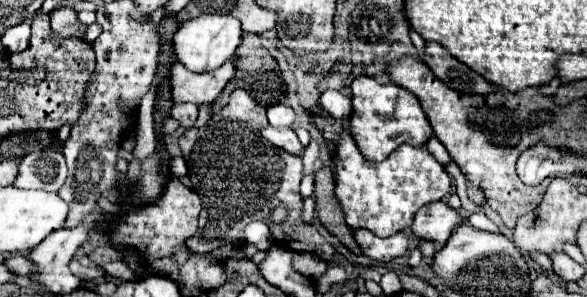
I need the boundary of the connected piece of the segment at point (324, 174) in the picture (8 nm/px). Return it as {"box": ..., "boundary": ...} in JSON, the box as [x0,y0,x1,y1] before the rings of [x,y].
{"box":[315,166,361,254],"boundary":[[[323,166],[321,170],[315,172],[315,212],[319,222],[341,240],[343,246],[347,246],[353,254],[361,254],[353,232],[349,230],[349,226],[345,226],[343,222],[343,214],[339,208],[339,202],[335,198],[335,180],[333,180],[333,170],[329,166]]]}

